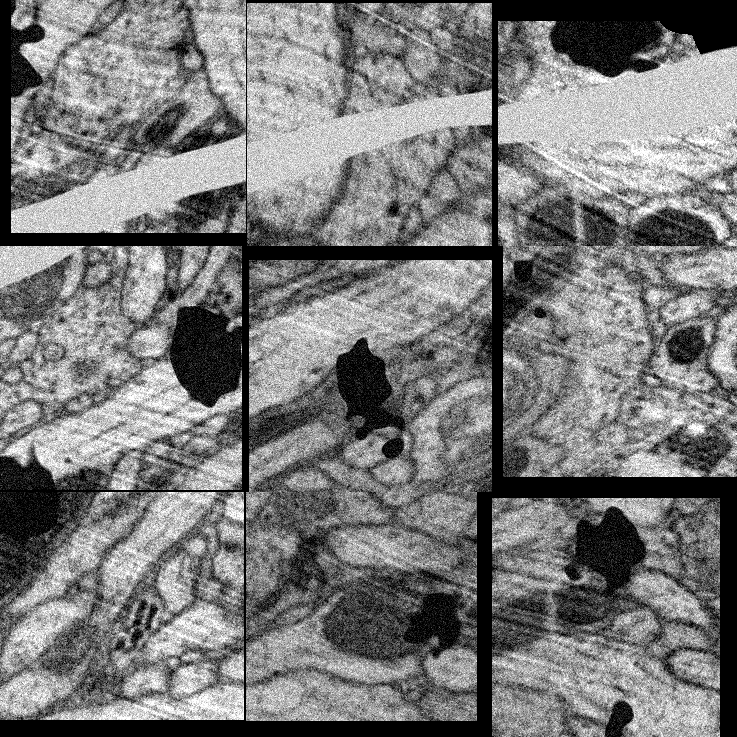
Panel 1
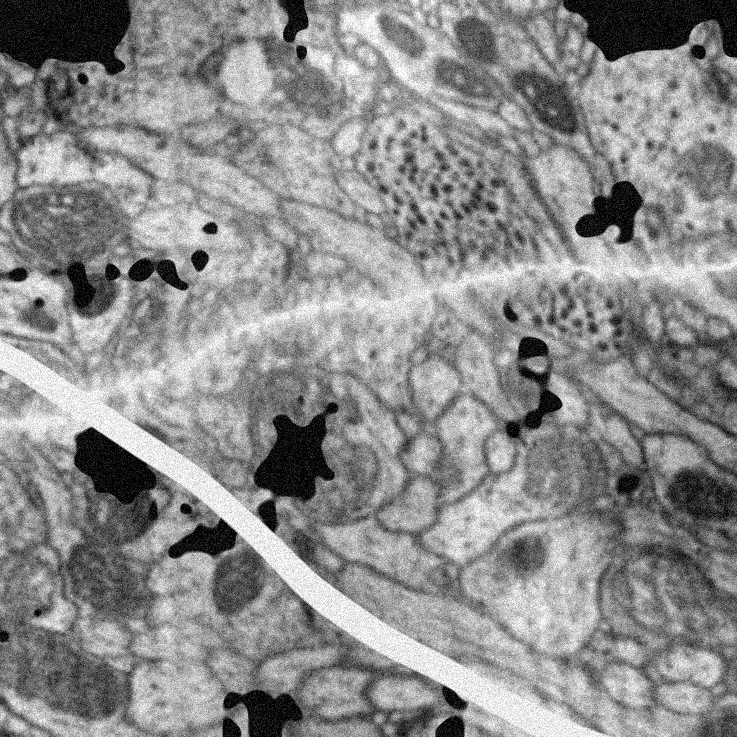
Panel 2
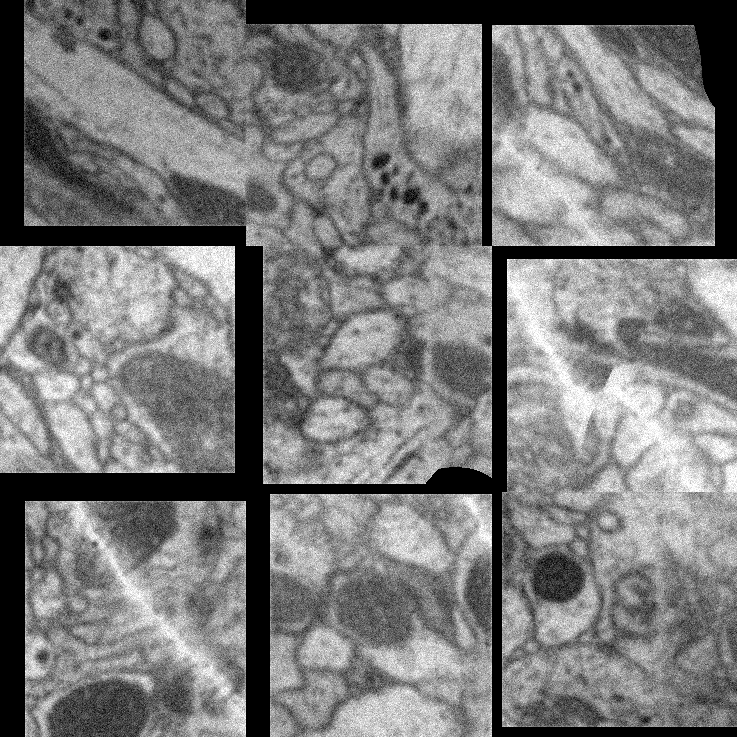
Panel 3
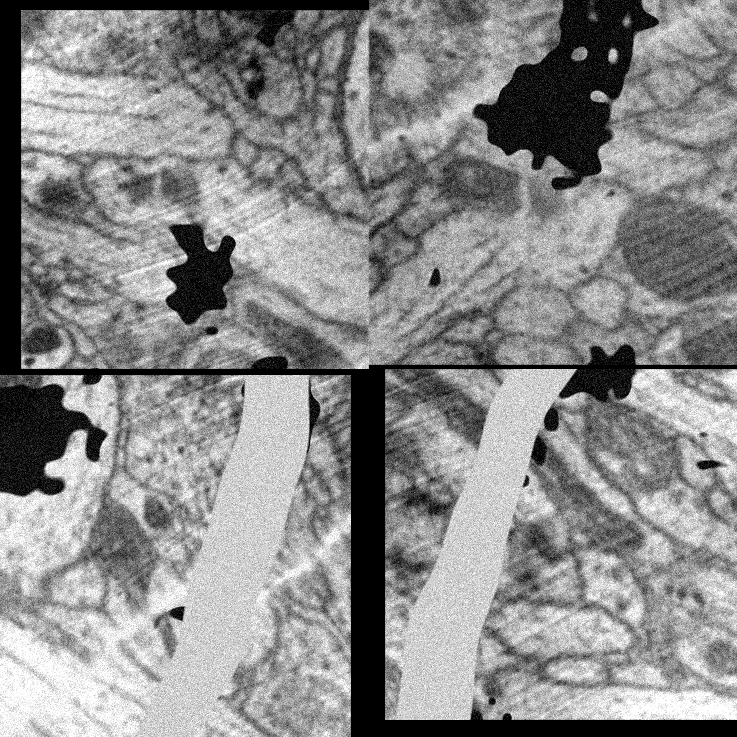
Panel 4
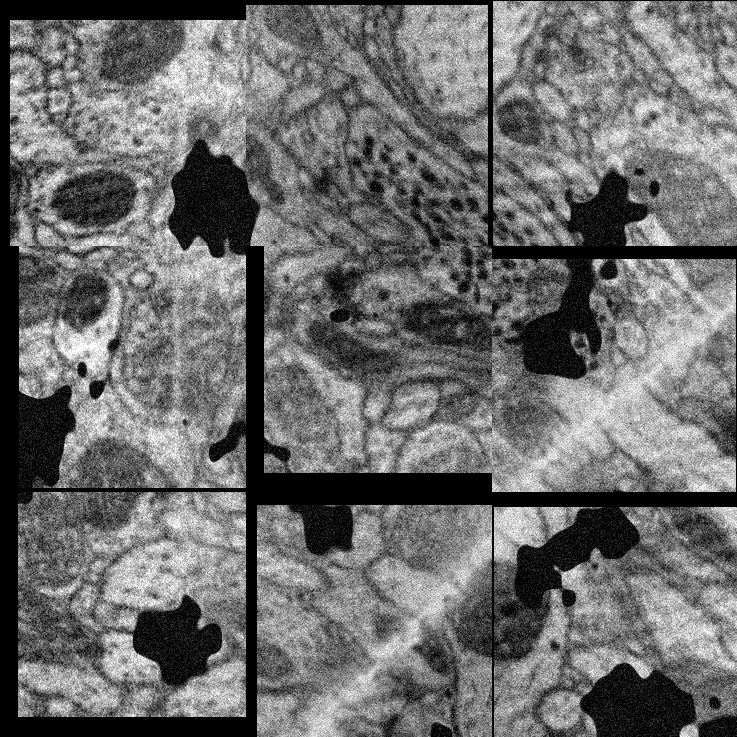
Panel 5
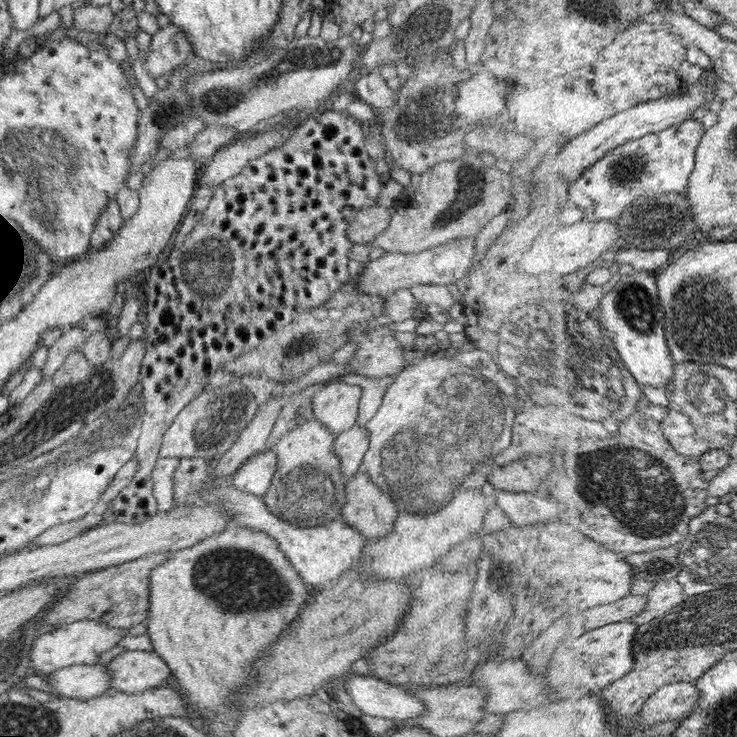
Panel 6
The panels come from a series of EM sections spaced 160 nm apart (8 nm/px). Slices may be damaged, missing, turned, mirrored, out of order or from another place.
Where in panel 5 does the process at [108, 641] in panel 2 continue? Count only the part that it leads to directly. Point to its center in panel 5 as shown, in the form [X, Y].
[80, 609]

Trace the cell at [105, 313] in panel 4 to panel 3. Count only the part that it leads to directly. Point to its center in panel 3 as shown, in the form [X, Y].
[536, 528]

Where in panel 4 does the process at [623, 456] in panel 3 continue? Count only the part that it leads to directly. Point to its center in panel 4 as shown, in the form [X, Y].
[690, 38]

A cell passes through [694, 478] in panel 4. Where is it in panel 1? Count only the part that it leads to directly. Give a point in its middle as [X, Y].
[124, 475]

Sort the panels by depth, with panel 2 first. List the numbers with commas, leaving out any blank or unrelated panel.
2, 6, 5, 3, 1, 4

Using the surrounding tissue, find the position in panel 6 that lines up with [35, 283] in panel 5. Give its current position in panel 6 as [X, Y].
[691, 297]

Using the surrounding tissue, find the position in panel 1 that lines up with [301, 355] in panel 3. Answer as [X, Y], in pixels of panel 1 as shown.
[700, 608]

